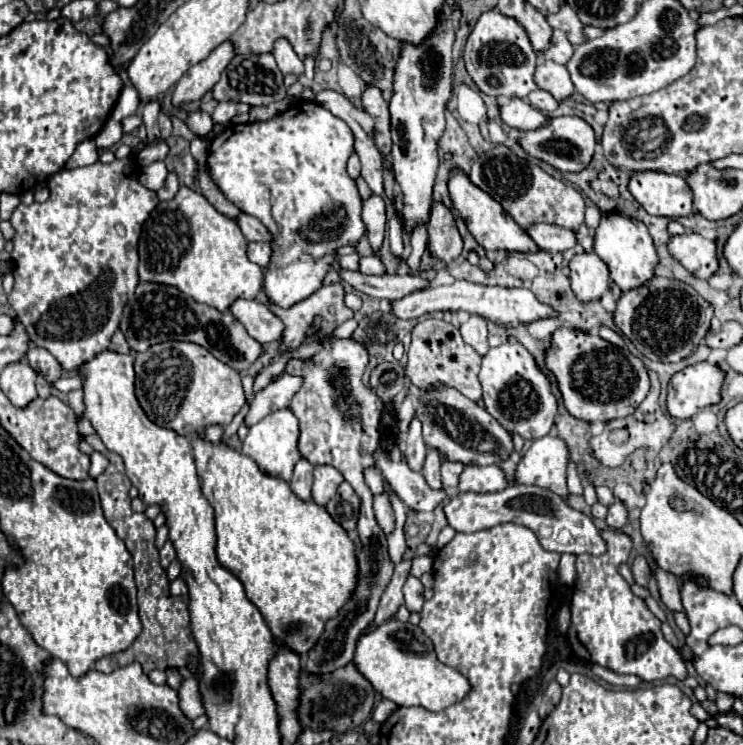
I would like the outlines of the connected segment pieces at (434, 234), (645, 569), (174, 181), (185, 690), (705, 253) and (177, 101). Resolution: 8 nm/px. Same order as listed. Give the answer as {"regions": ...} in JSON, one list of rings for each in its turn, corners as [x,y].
{"regions":[[[[436,202],[430,214],[428,230],[428,250],[434,258],[442,262],[452,262],[462,254],[462,238],[456,228],[456,218],[450,208]]],[[[636,556],[634,558],[634,564],[632,564],[632,574],[634,574],[634,582],[640,584],[640,586],[646,586],[648,584],[648,578],[650,578],[650,566],[648,566],[648,560],[644,556]]],[[[170,172],[168,178],[166,178],[166,192],[160,192],[160,200],[174,198],[176,190],[178,190],[178,176],[174,172]]],[[[194,676],[182,680],[182,684],[178,688],[178,706],[180,706],[182,714],[186,714],[186,718],[190,718],[190,720],[204,714],[204,706],[202,706],[200,692],[198,692],[198,682]]],[[[696,232],[672,236],[668,250],[688,272],[698,278],[710,278],[718,270],[716,244]]],[[[230,40],[222,42],[218,48],[210,52],[208,58],[192,66],[176,84],[172,104],[182,106],[192,100],[200,100],[220,78],[222,70],[228,66],[228,62],[236,56],[234,44]]]]}

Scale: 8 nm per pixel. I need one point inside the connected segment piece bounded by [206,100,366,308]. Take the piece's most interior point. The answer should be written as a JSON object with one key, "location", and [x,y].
{"location":[289,172]}

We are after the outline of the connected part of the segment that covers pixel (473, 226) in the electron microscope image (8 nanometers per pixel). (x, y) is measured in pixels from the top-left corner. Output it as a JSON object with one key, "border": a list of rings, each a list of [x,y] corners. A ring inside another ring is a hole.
{"border":[[[458,170],[450,174],[448,190],[450,190],[452,206],[456,208],[458,216],[466,222],[470,234],[476,238],[480,246],[484,246],[486,250],[508,250],[508,252],[536,252],[538,250],[538,246],[530,240],[530,236],[522,232],[522,228],[514,222],[514,218],[508,212],[504,212],[504,208],[494,198],[490,198],[490,194],[474,186],[466,172]]]}

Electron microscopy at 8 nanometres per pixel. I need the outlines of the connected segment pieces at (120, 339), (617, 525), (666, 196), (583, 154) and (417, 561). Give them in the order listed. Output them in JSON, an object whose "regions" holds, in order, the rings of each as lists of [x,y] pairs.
{"regions":[[[[120,330],[112,336],[112,344],[110,344],[110,348],[108,348],[108,350],[120,352],[120,354],[128,354],[128,352],[130,352],[130,348],[128,348],[128,344],[126,344],[126,340],[124,340],[124,336],[122,336],[122,332],[120,332]]],[[[616,500],[616,504],[612,504],[612,506],[608,508],[606,524],[608,524],[610,528],[614,528],[614,530],[620,530],[620,528],[626,524],[626,520],[628,520],[628,510],[626,510],[626,506],[624,506],[620,500]]],[[[654,170],[632,172],[628,182],[630,194],[652,216],[680,218],[692,214],[692,194],[682,176]]],[[[562,116],[562,118],[550,118],[538,130],[524,132],[518,138],[518,144],[530,156],[554,166],[560,172],[580,172],[582,168],[586,168],[590,164],[590,160],[594,156],[596,138],[594,138],[592,126],[586,124],[582,118],[578,118],[578,116]]],[[[417,556],[412,559],[410,574],[420,578],[426,572],[432,572],[433,558]]]]}

